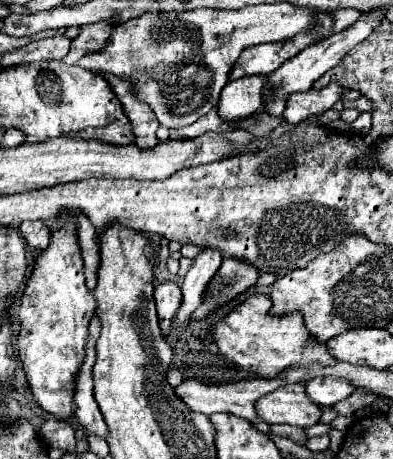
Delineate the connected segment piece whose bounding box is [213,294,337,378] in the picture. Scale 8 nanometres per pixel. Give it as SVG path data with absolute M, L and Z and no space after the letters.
M251 296L241 306L237 306L225 320L221 320L213 330L221 354L235 362L239 368L255 374L257 378L275 378L287 368L305 368L311 364L337 364L329 348L309 336L299 312L287 316L271 316L271 306L273 304L267 296Z

